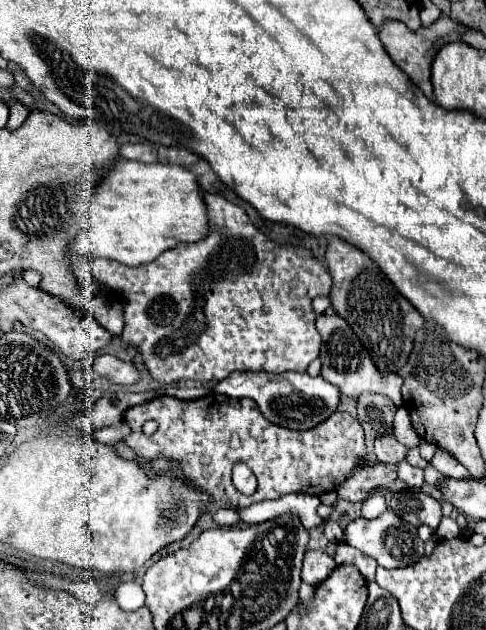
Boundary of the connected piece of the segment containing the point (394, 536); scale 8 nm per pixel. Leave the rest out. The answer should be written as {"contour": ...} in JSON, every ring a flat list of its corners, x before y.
{"contour":[[385,511,377,519,357,517,345,529,345,543,351,547,357,547,365,555,373,557,383,569,409,567,409,565,417,563,417,559,423,557,423,541,417,537,417,527,411,523,405,523,393,511]]}

